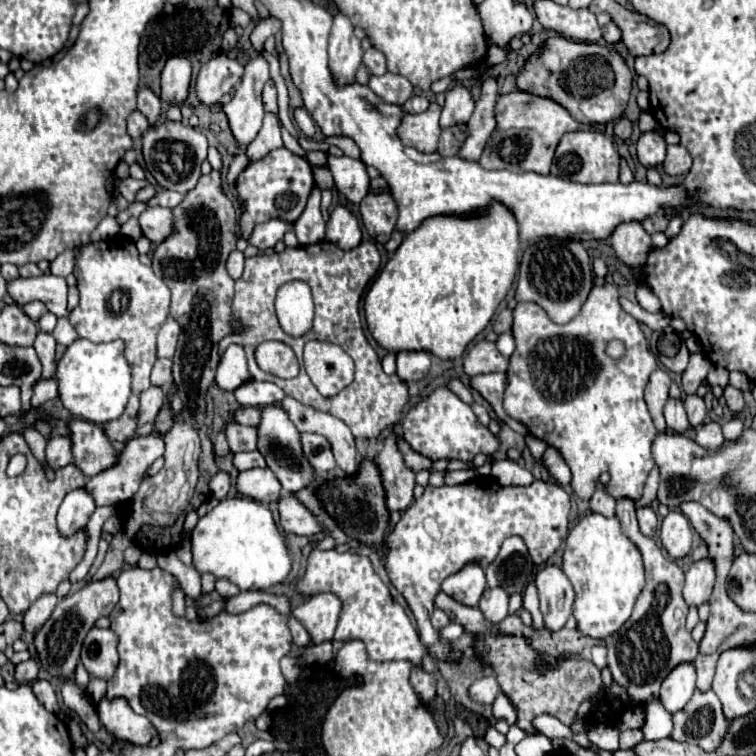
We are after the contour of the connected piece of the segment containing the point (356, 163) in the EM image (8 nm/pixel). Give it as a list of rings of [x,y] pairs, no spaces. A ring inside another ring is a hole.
[[[328,155],[328,167],[332,171],[336,189],[352,203],[360,203],[368,195],[368,173],[366,165],[360,159],[352,157],[334,157]]]

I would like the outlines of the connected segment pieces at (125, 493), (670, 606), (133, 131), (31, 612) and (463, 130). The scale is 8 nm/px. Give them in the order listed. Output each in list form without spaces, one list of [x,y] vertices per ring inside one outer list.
[[[152,431],[152,433],[148,433],[146,437],[134,437],[134,439],[126,445],[126,449],[120,453],[118,465],[114,465],[114,467],[110,467],[110,469],[106,469],[106,471],[102,471],[102,473],[90,477],[84,487],[92,493],[96,505],[112,505],[112,507],[114,507],[114,505],[126,503],[126,501],[130,501],[132,495],[136,493],[140,481],[144,479],[146,469],[152,465],[152,461],[156,461],[158,457],[162,457],[162,453],[164,453],[164,437],[162,437],[158,431]]]
[[[632,499],[616,501],[616,517],[620,519],[622,531],[636,543],[642,553],[646,567],[646,585],[636,601],[630,619],[608,637],[608,667],[618,685],[626,687],[632,705],[646,705],[658,697],[664,677],[680,663],[694,661],[698,655],[698,643],[686,629],[688,603],[684,601],[684,569],[668,555],[658,549],[654,539],[646,537],[636,521],[636,503]]]
[[[134,111],[134,113],[128,117],[128,133],[130,133],[132,139],[142,137],[142,133],[144,133],[148,127],[150,127],[150,123],[148,123],[148,119],[146,119],[140,111]]]
[[[54,593],[50,595],[42,595],[26,613],[24,613],[24,631],[26,633],[36,633],[52,615],[52,611],[56,609],[58,597]]]
[[[456,123],[452,127],[442,129],[440,135],[440,143],[438,143],[438,153],[448,157],[448,155],[456,155],[460,151],[460,147],[464,145],[464,139],[468,137],[468,127],[466,123]]]

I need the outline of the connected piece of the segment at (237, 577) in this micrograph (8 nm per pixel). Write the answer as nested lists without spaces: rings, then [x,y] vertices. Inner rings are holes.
[[[250,497],[222,499],[210,513],[206,513],[192,531],[194,567],[198,573],[214,573],[218,579],[226,577],[244,589],[266,591],[282,583],[292,571],[292,557],[284,535],[278,531],[272,511]]]

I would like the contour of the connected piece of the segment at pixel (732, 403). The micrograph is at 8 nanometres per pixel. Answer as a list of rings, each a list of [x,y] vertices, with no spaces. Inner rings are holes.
[[[726,385],[726,401],[728,401],[728,407],[734,411],[734,413],[740,413],[742,407],[744,407],[744,399],[742,399],[742,393],[738,389],[734,389],[732,385]]]

